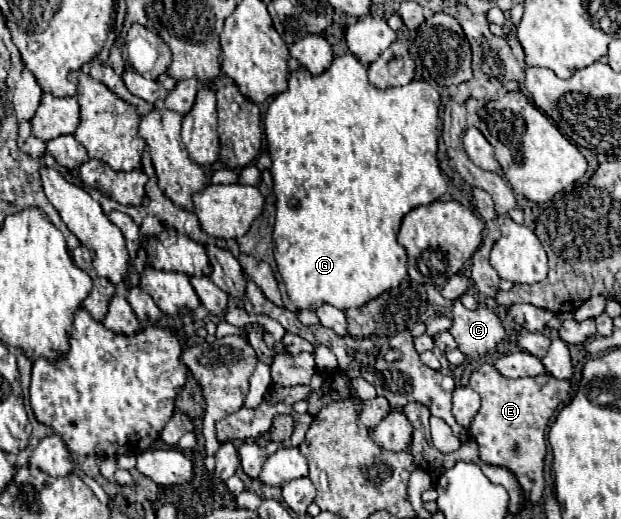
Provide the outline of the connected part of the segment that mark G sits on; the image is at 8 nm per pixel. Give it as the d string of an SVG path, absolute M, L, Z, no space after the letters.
M352 54L334 58L330 68L326 68L322 74L312 74L304 66L290 72L288 90L282 92L280 96L276 96L272 100L272 104L268 106L268 112L264 116L264 132L266 132L266 140L268 140L268 152L272 158L270 172L274 178L274 194L276 194L274 240L282 242L282 238L284 238L284 242L286 242L286 246L278 246L278 256L274 256L274 258L278 264L278 272L286 284L286 292L298 310L304 310L304 308L314 310L320 304L332 304L340 310L358 308L358 306L366 304L368 300L380 296L384 290L398 286L402 280L406 280L406 250L396 242L400 222L412 208L418 208L422 204L432 204L446 192L446 180L442 178L438 158L436 158L438 132L440 132L438 108L440 108L440 94L428 82L412 80L410 84L400 86L400 88L380 90L370 84L368 70Z

